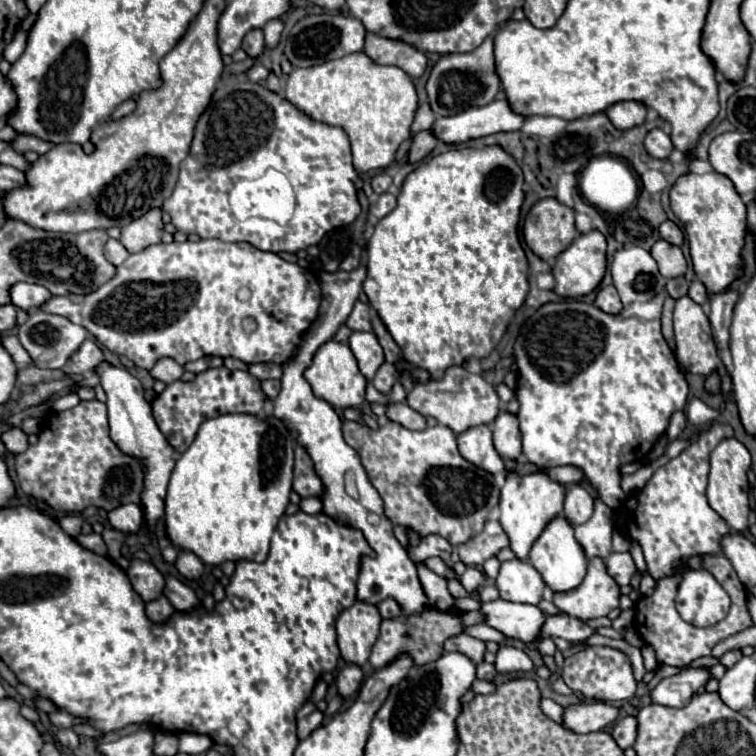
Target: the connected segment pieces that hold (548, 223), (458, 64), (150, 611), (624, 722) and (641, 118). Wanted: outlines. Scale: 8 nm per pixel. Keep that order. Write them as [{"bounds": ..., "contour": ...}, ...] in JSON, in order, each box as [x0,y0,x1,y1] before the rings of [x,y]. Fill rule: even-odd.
[{"bounds":[524,199,574,261],"contour":[[[540,199],[532,205],[524,221],[526,245],[544,261],[554,259],[574,239],[574,209],[562,205],[558,199]]]},{"bounds":[426,37,500,117],"contour":[[[486,37],[484,43],[470,53],[442,55],[430,73],[426,91],[428,91],[428,103],[430,103],[432,111],[442,117],[462,113],[470,107],[484,107],[490,101],[494,101],[494,97],[500,91],[500,79],[494,71],[492,37]]]},{"bounds":[146,597,174,623],"contour":[[[166,597],[146,603],[146,617],[148,617],[152,623],[164,623],[164,621],[168,621],[172,615],[174,615],[174,607],[170,605],[170,601],[168,601]]]},{"bounds":[610,717,636,749],"contour":[[[622,717],[616,721],[612,733],[610,733],[620,749],[628,749],[634,745],[636,739],[636,717]]]},{"bounds":[606,101,646,129],"contour":[[[620,101],[614,103],[606,113],[616,129],[632,129],[646,121],[646,105],[638,101]]]}]

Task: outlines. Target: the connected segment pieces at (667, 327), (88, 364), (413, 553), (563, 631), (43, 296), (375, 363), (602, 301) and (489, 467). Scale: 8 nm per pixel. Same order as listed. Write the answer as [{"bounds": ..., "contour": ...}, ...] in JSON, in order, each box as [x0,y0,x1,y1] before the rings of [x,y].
[{"bounds":[662,297,674,345],"contour":[[[666,297],[664,301],[664,309],[662,309],[662,335],[664,339],[674,345],[674,335],[672,335],[672,311],[674,311],[674,299]]]},{"bounds":[62,339,104,375],"contour":[[[86,339],[82,343],[82,347],[78,349],[78,353],[74,353],[66,367],[62,367],[62,371],[66,375],[82,375],[86,371],[96,369],[100,363],[104,363],[104,353],[100,349],[100,345],[94,339]]]},{"bounds":[405,535,452,563],"contour":[[[429,535],[422,539],[416,547],[405,549],[409,557],[412,557],[416,563],[422,563],[422,559],[426,559],[426,557],[442,557],[446,563],[451,563],[452,545],[439,535]]]},{"bounds":[540,613,594,643],"contour":[[[544,613],[544,617],[546,619],[544,619],[542,629],[540,629],[540,639],[562,637],[566,641],[578,643],[578,641],[584,641],[586,637],[590,637],[594,633],[594,629],[588,627],[584,621],[570,617],[566,613],[556,613],[556,615]]]},{"bounds":[10,283,50,309],"contour":[[[16,283],[10,287],[10,301],[18,309],[34,309],[40,307],[46,299],[50,299],[50,291],[42,285],[30,285],[30,283]]]},{"bounds":[348,331,384,381],"contour":[[[354,331],[348,339],[350,343],[350,349],[358,361],[358,367],[360,367],[360,373],[372,381],[378,367],[384,363],[384,353],[382,353],[382,347],[376,339],[374,333],[360,333],[360,331]]]},{"bounds":[596,285,622,315],"contour":[[[606,285],[598,291],[598,297],[596,297],[596,307],[600,307],[602,311],[610,313],[610,315],[616,315],[622,311],[622,301],[616,293],[616,289],[612,285]]]},{"bounds":[458,425,506,475],"contour":[[[478,425],[464,431],[458,437],[458,449],[464,459],[474,463],[476,467],[482,467],[484,471],[496,475],[506,469],[502,455],[494,447],[490,425]]]}]

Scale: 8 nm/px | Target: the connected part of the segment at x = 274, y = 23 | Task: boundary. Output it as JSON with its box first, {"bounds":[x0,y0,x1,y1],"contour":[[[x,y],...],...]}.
{"bounds":[264,19,284,47],"contour":[[[272,19],[270,23],[266,23],[264,27],[264,37],[266,37],[266,45],[268,47],[276,47],[280,41],[280,33],[284,29],[284,23],[280,19]]]}

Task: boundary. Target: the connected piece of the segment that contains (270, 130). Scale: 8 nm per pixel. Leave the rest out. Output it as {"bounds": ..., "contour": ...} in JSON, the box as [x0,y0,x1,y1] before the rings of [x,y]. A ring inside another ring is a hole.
{"bounds":[162,79,360,253],"contour":[[[222,79],[196,123],[190,155],[182,161],[174,195],[166,199],[162,209],[170,213],[172,225],[188,235],[196,233],[202,239],[232,243],[246,241],[260,251],[296,253],[316,245],[328,231],[348,225],[360,215],[354,185],[358,177],[342,127],[310,119],[286,97],[260,83]],[[270,167],[284,173],[294,187],[294,217],[284,227],[254,217],[238,221],[230,211],[228,193],[238,179],[256,179]]]}

